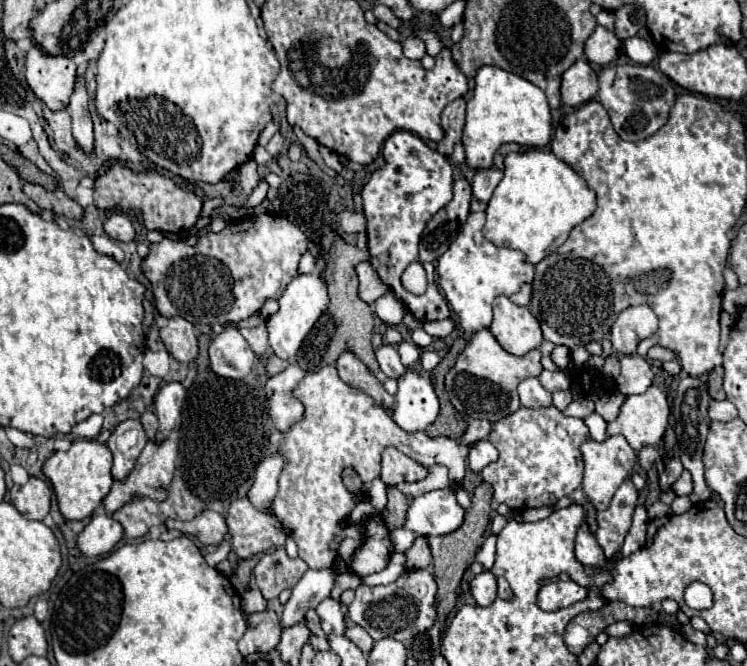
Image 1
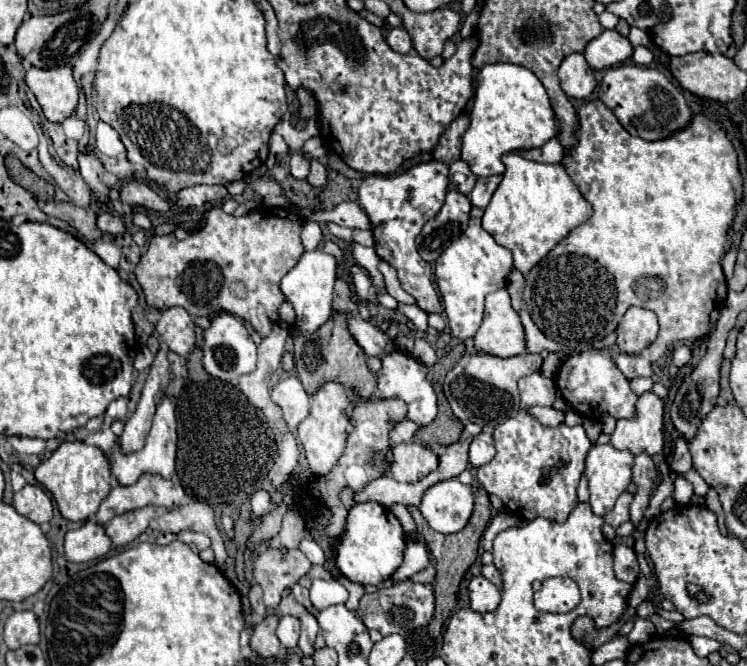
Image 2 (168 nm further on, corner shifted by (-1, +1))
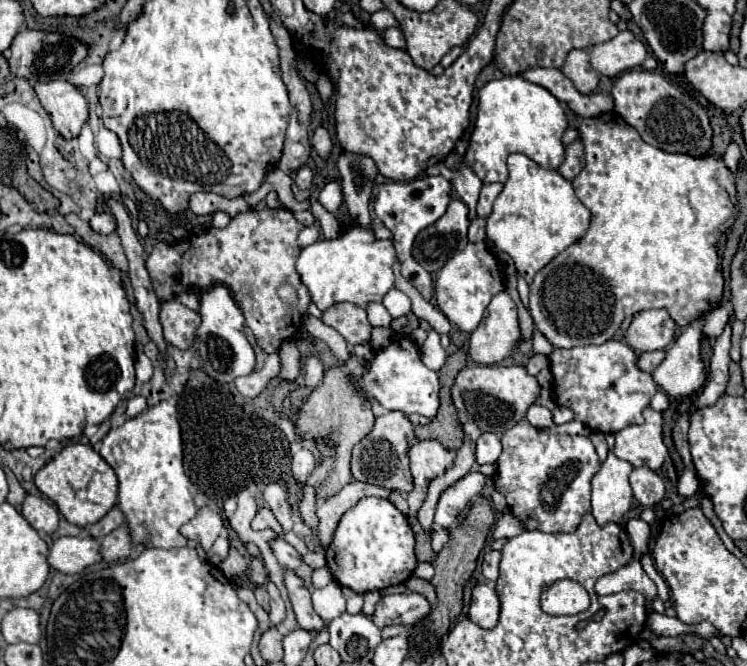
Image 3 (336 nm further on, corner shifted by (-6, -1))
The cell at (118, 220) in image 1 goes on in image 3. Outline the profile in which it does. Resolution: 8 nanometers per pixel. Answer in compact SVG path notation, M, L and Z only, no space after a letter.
M95 213L93 219L89 221L91 229L101 233L101 235L109 235L109 233L115 233L117 225L115 225L115 217L111 213Z

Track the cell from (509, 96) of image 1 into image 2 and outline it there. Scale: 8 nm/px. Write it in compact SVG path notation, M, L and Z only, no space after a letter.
M510 63L484 65L480 69L470 111L470 127L462 135L462 161L468 163L476 177L502 175L504 165L500 157L504 153L542 147L556 137L556 133L556 117L548 93L532 71Z

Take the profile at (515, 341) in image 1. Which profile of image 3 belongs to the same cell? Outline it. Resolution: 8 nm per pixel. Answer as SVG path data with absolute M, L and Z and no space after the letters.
M501 291L491 299L481 325L471 333L469 355L479 365L495 365L495 363L515 355L519 351L521 339L523 339L523 335L521 335L521 327L519 327L519 321L517 321L517 307L515 307L513 299L509 297L509 293Z

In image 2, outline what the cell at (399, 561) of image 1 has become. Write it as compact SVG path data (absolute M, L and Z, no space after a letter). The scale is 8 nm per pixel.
M408 543L406 553L404 553L404 563L398 567L398 571L392 575L394 581L404 581L410 579L414 573L426 569L430 565L430 555L428 549L420 543Z

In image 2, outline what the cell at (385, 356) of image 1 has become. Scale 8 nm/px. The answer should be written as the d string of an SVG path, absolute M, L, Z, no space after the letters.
M348 317L348 331L356 339L356 343L362 347L366 357L382 357L384 347L388 343L388 337L378 331L370 321L360 317Z

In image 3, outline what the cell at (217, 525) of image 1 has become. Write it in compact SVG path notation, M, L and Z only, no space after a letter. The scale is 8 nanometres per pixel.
M201 507L197 511L197 515L181 527L181 535L187 539L193 539L197 543L201 543L201 547L205 551L209 551L209 547L215 543L215 539L219 537L223 529L223 519L221 515L213 509L213 507Z

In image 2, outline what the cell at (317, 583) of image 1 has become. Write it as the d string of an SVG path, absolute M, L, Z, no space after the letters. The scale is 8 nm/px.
M284 615L280 619L280 625L276 629L276 635L280 639L280 645L282 649L292 649L298 645L298 635L300 635L300 623L296 617L290 617L290 615Z

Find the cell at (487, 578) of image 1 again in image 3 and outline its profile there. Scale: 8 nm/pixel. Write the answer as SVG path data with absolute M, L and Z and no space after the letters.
M481 583L473 589L473 601L469 607L471 621L481 625L483 629L491 629L497 625L499 609L501 609L501 603L499 603L499 597L491 585Z

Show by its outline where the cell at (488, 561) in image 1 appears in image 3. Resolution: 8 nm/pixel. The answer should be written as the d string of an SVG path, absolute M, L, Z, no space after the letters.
M505 511L503 517L497 521L495 529L493 529L493 539L509 539L509 537L515 537L523 531L523 523L511 513L511 511Z

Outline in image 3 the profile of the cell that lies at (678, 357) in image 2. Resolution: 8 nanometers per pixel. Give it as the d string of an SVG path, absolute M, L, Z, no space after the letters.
M717 307L713 309L707 317L705 317L705 325L703 325L703 337L709 337L709 339L715 339L721 335L725 323L729 319L729 313L725 307Z

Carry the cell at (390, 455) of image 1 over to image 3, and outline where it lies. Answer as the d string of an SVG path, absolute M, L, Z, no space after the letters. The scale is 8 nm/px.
M417 441L409 449L409 469L413 475L413 491L407 493L409 513L415 515L425 499L427 485L433 477L441 475L453 465L453 453L447 451L439 441Z

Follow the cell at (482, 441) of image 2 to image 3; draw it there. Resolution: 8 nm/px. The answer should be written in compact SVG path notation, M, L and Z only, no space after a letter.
M483 433L477 439L477 463L495 463L501 455L501 441L495 433Z

